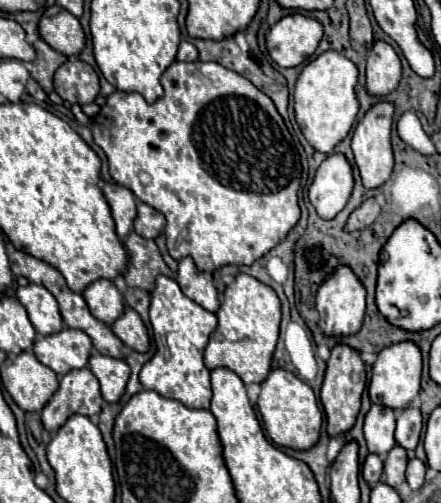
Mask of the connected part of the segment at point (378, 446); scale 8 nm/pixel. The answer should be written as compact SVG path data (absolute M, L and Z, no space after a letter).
M372 405L364 419L364 437L368 449L384 457L396 445L394 429L396 429L396 411L386 405Z

